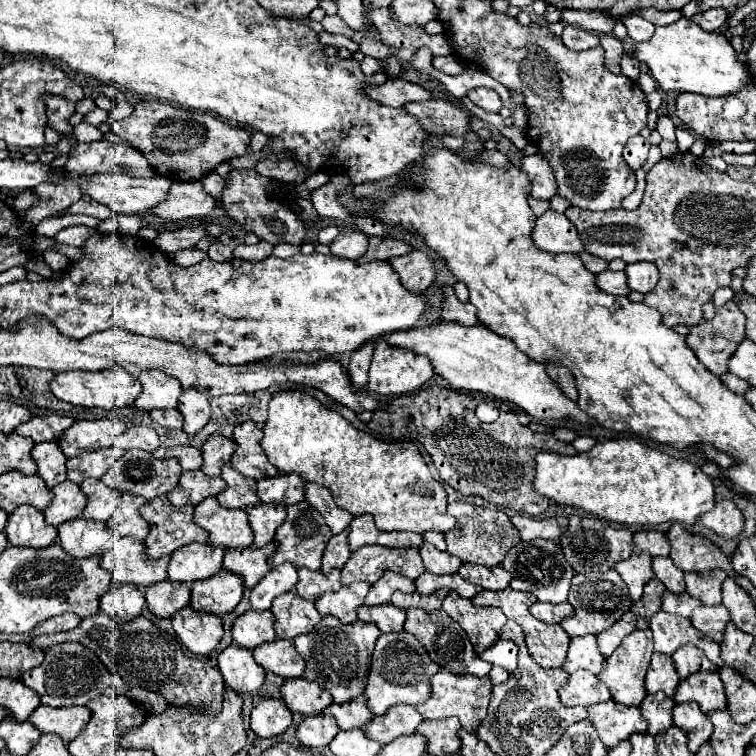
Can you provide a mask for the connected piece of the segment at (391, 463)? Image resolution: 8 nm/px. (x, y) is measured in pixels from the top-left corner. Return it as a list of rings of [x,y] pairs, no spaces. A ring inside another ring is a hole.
[[[281,391],[273,395],[263,433],[261,447],[271,465],[281,473],[297,473],[303,481],[329,487],[341,509],[347,509],[351,515],[373,515],[377,529],[381,531],[415,531],[423,535],[427,531],[447,533],[455,525],[455,519],[447,515],[447,493],[443,483],[431,477],[429,467],[413,441],[381,441],[357,431],[337,411],[325,409],[315,397],[301,391]]]

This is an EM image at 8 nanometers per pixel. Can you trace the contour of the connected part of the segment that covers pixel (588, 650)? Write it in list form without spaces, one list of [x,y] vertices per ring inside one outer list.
[[[585,635],[585,637],[573,637],[571,639],[569,653],[567,653],[561,667],[567,673],[575,673],[579,669],[585,669],[585,671],[599,675],[601,669],[603,669],[603,661],[605,661],[605,657],[599,653],[595,637]]]

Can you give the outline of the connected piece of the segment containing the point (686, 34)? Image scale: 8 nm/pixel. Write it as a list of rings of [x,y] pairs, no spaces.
[[[679,19],[671,25],[657,27],[653,39],[637,45],[635,57],[649,65],[651,75],[655,77],[655,81],[659,83],[659,87],[665,93],[689,91],[689,93],[699,93],[699,95],[705,95],[705,97],[727,97],[731,93],[737,93],[739,89],[753,87],[753,73],[749,71],[747,63],[737,57],[737,51],[733,49],[731,41],[723,33],[707,33],[693,19]]]

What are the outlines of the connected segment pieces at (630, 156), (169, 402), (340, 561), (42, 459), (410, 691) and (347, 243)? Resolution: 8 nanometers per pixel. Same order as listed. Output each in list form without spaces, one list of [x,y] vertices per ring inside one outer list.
[[[641,135],[637,137],[631,137],[623,149],[623,159],[627,161],[627,165],[637,171],[643,167],[643,163],[647,161],[647,155],[649,155],[649,141],[643,139]]]
[[[145,371],[139,375],[139,381],[143,385],[143,393],[135,401],[137,409],[177,409],[177,399],[183,389],[175,377],[161,371]]]
[[[347,529],[339,535],[333,535],[323,551],[323,565],[321,565],[321,573],[329,573],[331,569],[341,569],[347,559],[351,557],[349,545],[347,545]]]
[[[55,441],[37,443],[33,447],[33,451],[31,451],[31,457],[33,457],[33,461],[39,467],[37,475],[45,481],[45,485],[49,489],[67,479],[67,475],[65,475],[65,471],[67,471],[65,469],[67,457],[63,455],[63,451],[59,449],[59,445]]]
[[[407,631],[387,633],[377,639],[373,657],[371,657],[371,671],[369,681],[365,687],[367,707],[373,715],[385,715],[385,711],[399,703],[419,705],[429,699],[431,683],[429,677],[439,671],[439,665],[431,661],[425,647]]]
[[[343,231],[331,245],[331,253],[343,259],[357,261],[361,255],[365,255],[365,249],[369,245],[369,237],[363,231]]]

